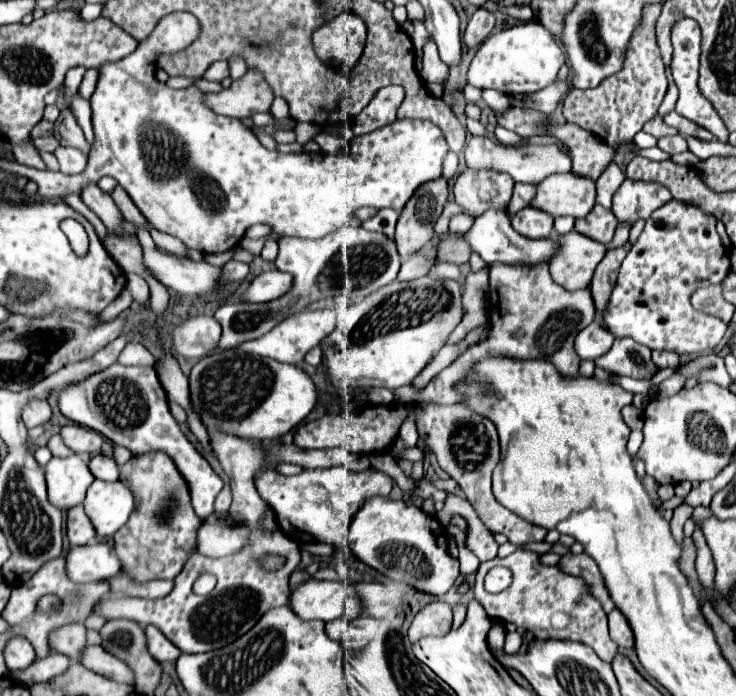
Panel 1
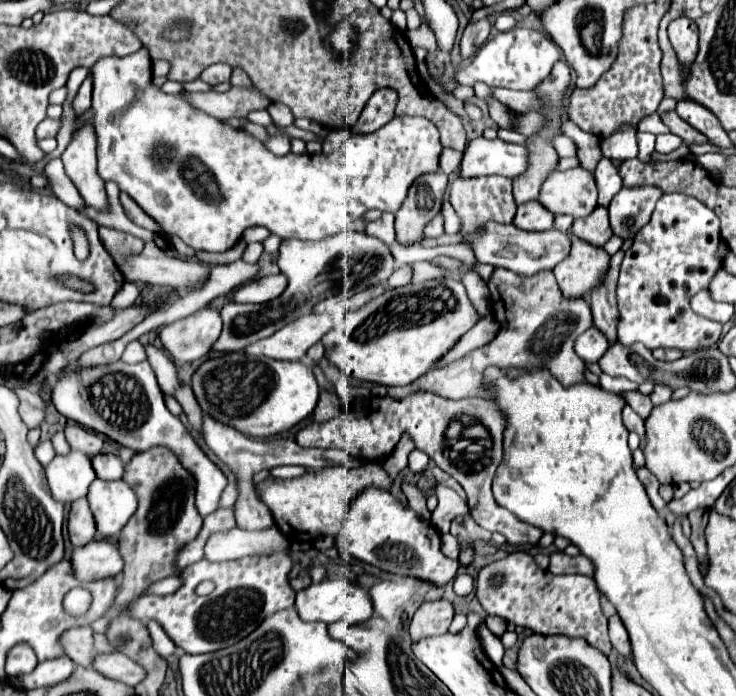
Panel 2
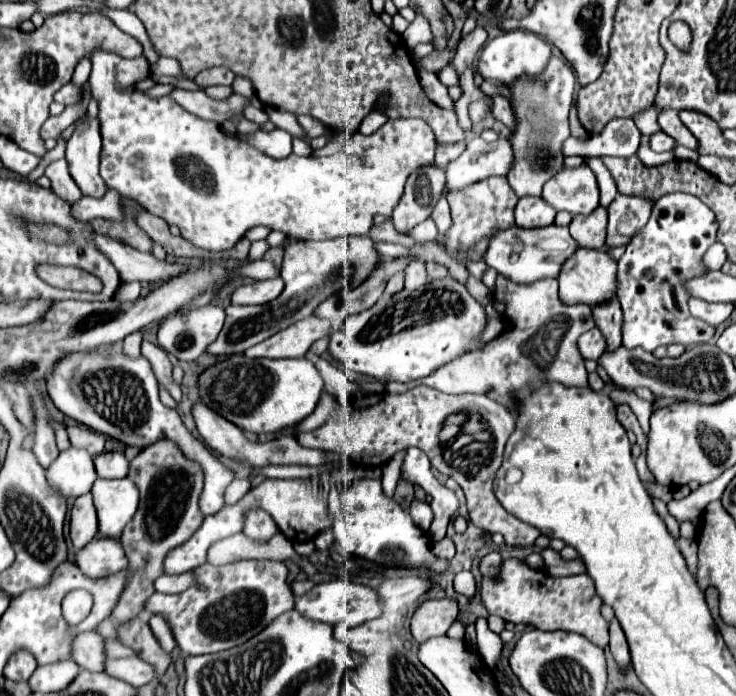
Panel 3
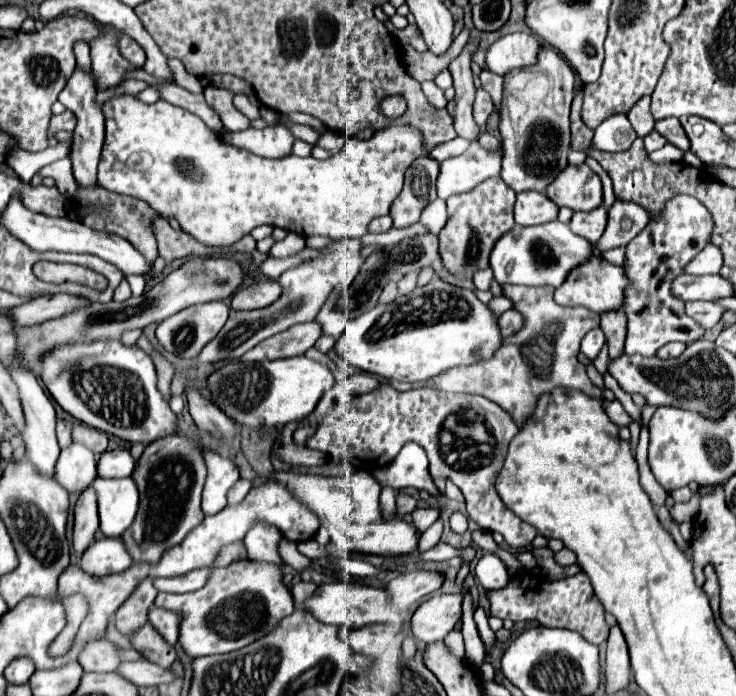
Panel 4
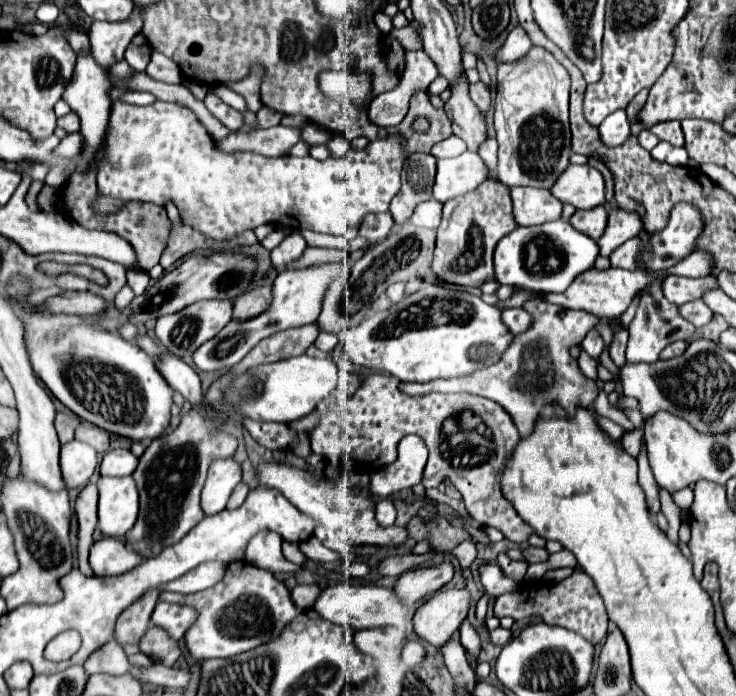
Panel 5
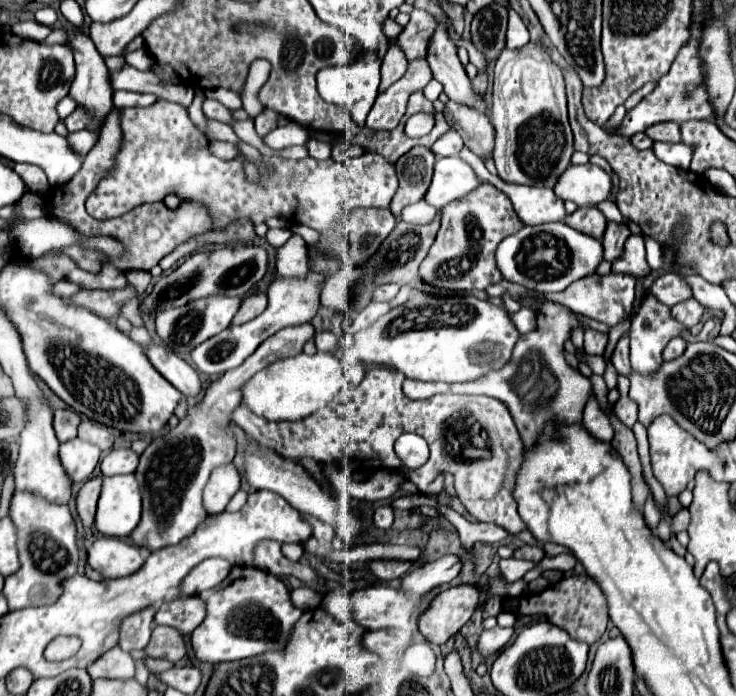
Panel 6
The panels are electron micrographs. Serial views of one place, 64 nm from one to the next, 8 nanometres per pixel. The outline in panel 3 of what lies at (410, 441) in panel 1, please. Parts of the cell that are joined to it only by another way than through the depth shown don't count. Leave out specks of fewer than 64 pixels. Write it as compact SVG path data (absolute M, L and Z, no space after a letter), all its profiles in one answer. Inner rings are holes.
M398 452L392 460L388 460L382 466L382 490L384 490L384 494L388 498L394 496L394 490L396 490L396 484L398 484L398 470L400 470L402 456L404 456L404 452Z

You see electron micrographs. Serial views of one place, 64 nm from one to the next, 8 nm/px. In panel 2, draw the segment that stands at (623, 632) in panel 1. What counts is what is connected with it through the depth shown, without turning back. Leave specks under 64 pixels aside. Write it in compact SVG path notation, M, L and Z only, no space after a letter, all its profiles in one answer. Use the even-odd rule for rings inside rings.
M614 614L610 618L610 642L612 642L612 648L620 654L620 656L630 656L630 640L628 640L628 632L620 620L618 614Z

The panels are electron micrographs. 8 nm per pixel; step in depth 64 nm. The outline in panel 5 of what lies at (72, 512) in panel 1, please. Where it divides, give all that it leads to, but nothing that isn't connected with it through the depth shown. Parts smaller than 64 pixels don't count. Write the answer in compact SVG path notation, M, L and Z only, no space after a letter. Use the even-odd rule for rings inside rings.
M94 482L86 484L82 488L82 492L76 498L76 516L78 516L78 564L80 564L80 572L84 572L86 576L94 576L90 564L88 564L88 550L92 546L92 532L96 528L96 504L98 504L98 486Z

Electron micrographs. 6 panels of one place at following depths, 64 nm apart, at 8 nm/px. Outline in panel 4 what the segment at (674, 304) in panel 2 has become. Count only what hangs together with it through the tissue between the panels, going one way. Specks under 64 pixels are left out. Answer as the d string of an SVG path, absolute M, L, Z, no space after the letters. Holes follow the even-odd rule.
M676 196L666 202L658 220L650 222L626 248L626 274L632 280L626 298L624 312L628 318L626 354L654 356L668 342L692 344L704 336L704 328L684 314L684 302L670 294L670 282L682 274L682 268L708 244L712 234L712 218L708 210L692 196Z

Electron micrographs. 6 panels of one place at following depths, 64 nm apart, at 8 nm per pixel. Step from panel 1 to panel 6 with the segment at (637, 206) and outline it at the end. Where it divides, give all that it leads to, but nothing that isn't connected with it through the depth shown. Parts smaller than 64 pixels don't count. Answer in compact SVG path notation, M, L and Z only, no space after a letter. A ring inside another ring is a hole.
M608 222L608 228L604 232L602 244L604 244L604 260L614 262L618 258L622 258L624 254L624 242L630 236L630 230L622 224L616 222Z

